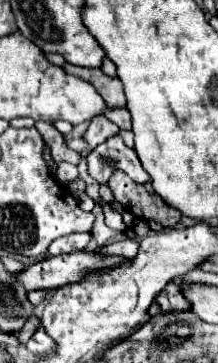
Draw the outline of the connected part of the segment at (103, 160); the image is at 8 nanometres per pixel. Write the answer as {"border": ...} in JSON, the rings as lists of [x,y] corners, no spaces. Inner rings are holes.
{"border":[[[114,135],[112,139],[104,141],[100,147],[96,147],[88,157],[88,171],[98,183],[106,183],[112,171],[122,169],[126,171],[136,183],[150,181],[150,175],[144,171],[140,159],[136,157],[136,151],[126,147],[120,135]]]}

